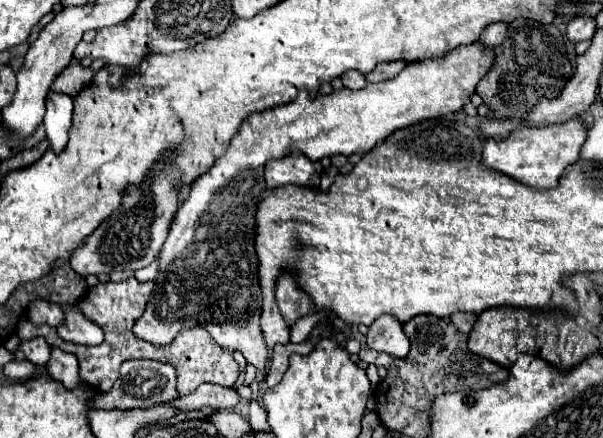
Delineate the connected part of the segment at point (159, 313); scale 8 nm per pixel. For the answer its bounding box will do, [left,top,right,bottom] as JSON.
[133,42,493,368]

